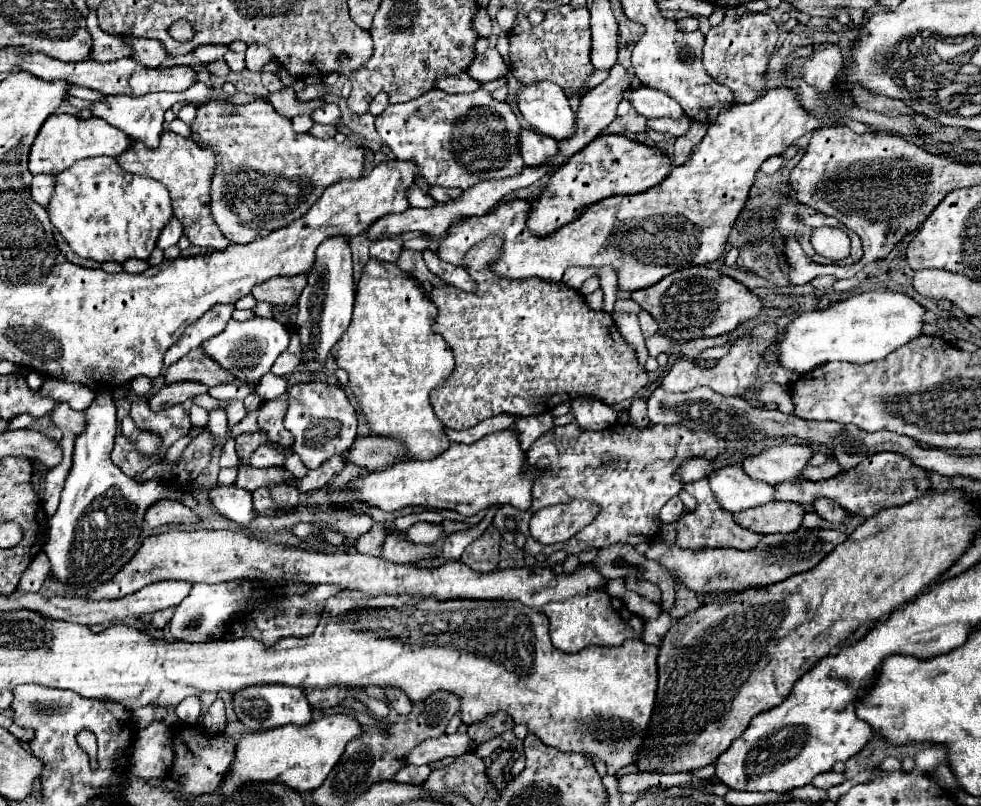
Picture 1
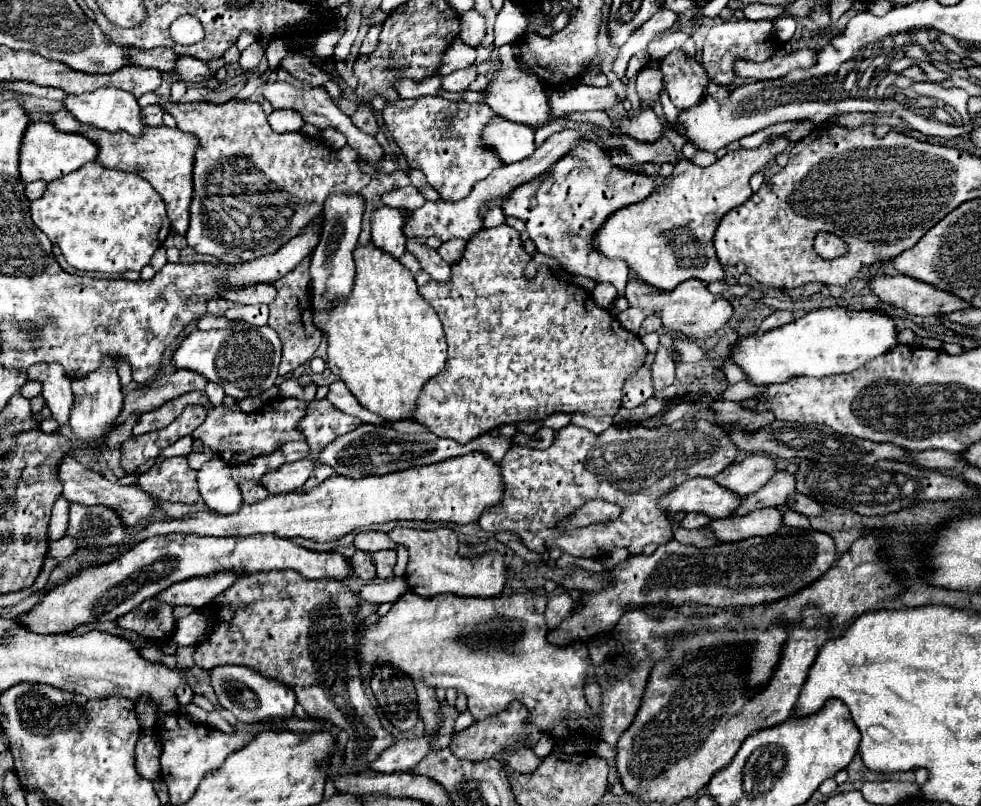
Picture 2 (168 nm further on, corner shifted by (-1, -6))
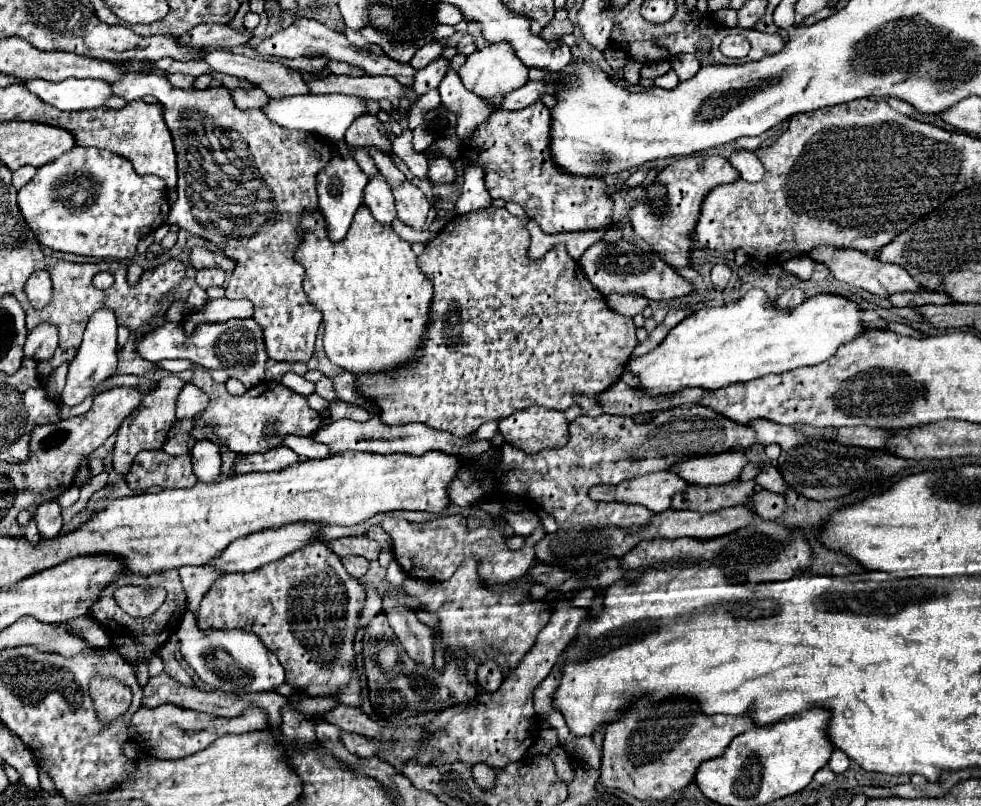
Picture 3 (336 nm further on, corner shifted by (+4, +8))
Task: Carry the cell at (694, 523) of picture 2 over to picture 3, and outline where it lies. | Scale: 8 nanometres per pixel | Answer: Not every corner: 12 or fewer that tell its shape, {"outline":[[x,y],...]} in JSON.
{"outline":[[755,481],[677,491],[675,511],[713,513],[747,501]]}

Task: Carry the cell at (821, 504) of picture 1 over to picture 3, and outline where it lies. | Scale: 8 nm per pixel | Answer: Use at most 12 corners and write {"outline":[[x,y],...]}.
{"outline":[[759,463],[755,483],[783,495],[787,485],[771,463]]}

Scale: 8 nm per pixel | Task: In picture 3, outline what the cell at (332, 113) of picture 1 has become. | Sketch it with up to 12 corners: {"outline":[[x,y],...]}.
{"outline":[[233,89],[239,109],[263,107],[269,101],[263,89]]}

